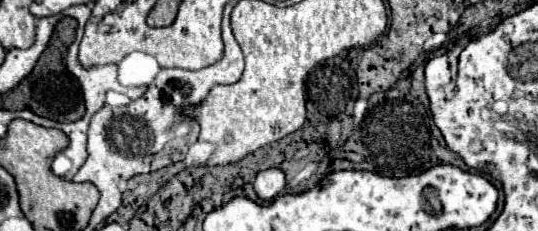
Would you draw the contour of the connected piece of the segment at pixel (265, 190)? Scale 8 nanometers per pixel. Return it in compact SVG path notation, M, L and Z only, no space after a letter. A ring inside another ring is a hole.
M267 168L257 172L257 178L253 182L255 192L263 200L273 200L283 188L285 188L285 174L281 168Z

